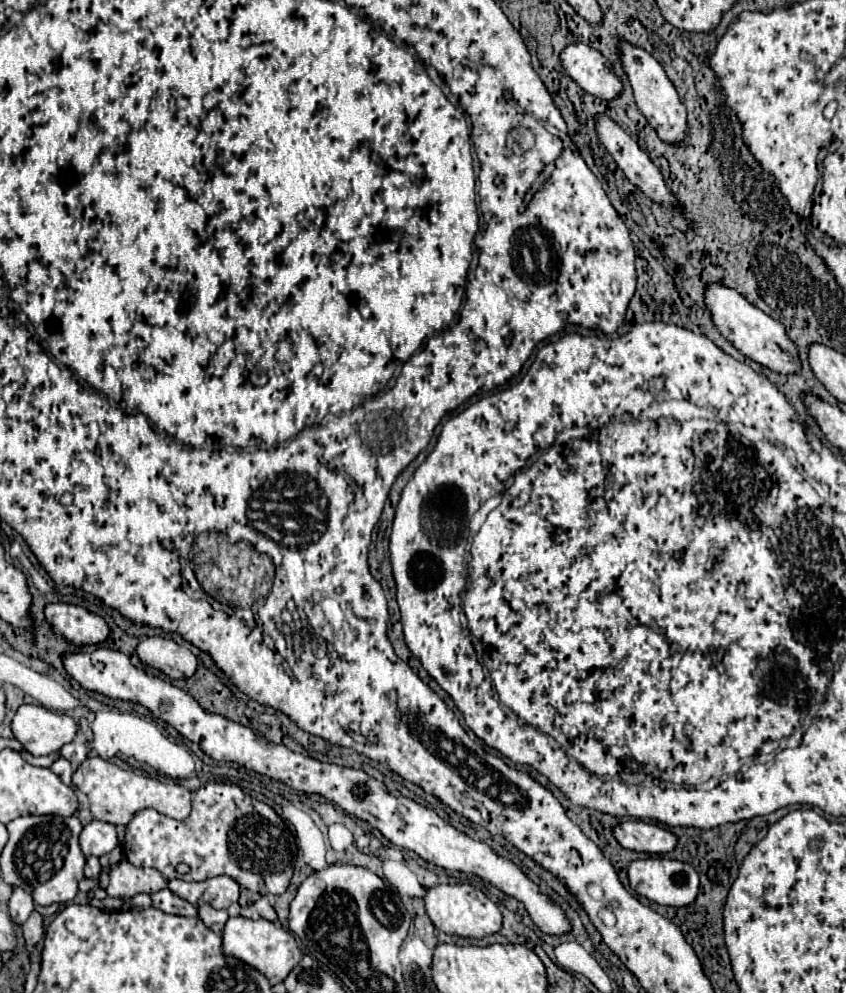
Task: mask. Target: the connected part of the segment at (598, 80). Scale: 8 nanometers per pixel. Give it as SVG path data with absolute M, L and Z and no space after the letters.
M584 43L568 45L562 55L562 65L568 75L590 95L612 101L622 93L622 79L614 73L612 63L596 49Z

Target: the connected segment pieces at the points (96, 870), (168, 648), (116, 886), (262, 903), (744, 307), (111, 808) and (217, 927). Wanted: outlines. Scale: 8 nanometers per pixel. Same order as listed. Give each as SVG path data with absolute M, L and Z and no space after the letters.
M88 857L88 859L86 859L86 867L84 867L84 875L86 875L88 879L98 879L100 871L102 871L100 861L98 861L96 857Z
M146 637L138 643L136 649L142 663L160 669L172 679L192 677L198 665L198 659L192 651L180 647L172 639L164 637Z
M122 859L112 871L110 871L110 883L106 887L106 893L110 897L134 897L138 893L154 893L158 889L164 889L168 881L158 873L158 869L144 869L134 867L126 859Z
M266 899L256 901L254 905L246 905L240 909L242 917L248 919L268 919L268 921L276 921L276 911L272 909L272 905Z
M708 285L706 287L706 305L712 313L712 321L716 329L746 357L752 361L780 373L780 375L794 375L800 373L800 355L798 347L786 337L786 329L780 321L774 321L770 315L760 311L758 307L750 305L738 291L722 287L722 285Z
M88 757L74 773L72 777L74 789L82 791L88 797L90 811L96 819L112 823L112 825L126 825L134 813L140 809L152 807L172 819L186 819L190 815L190 803L192 803L192 793L172 781L160 781L156 777L147 774L142 775L134 771L120 769L110 761L104 761L100 757Z
M200 905L198 907L198 917L204 921L204 925L208 929L212 929L214 933L222 933L222 929L228 921L228 911L214 909L212 905Z

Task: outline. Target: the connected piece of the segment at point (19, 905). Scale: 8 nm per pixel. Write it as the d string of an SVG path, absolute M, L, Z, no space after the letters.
M14 887L12 891L12 897L8 901L8 913L10 913L10 919L16 923L16 925L22 925L28 915L34 911L34 901L32 901L32 895L24 889L18 889Z

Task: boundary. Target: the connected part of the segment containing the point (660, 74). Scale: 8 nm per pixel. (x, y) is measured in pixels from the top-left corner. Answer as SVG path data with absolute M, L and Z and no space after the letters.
M624 41L620 43L620 57L622 57L624 71L628 75L628 81L634 89L636 105L644 113L650 127L658 133L662 141L666 141L666 145L686 145L686 137L690 131L690 125L686 119L686 107L682 105L672 81L666 77L660 63L652 55L648 55L644 49L632 47L630 43L624 43Z

